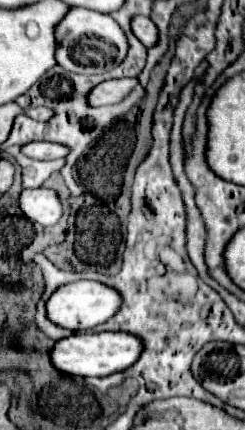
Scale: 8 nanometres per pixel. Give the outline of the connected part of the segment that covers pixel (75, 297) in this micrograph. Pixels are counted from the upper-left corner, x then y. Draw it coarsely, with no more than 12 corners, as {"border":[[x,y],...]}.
{"border":[[100,281],[54,291],[48,319],[80,331],[108,321],[122,297]]}

